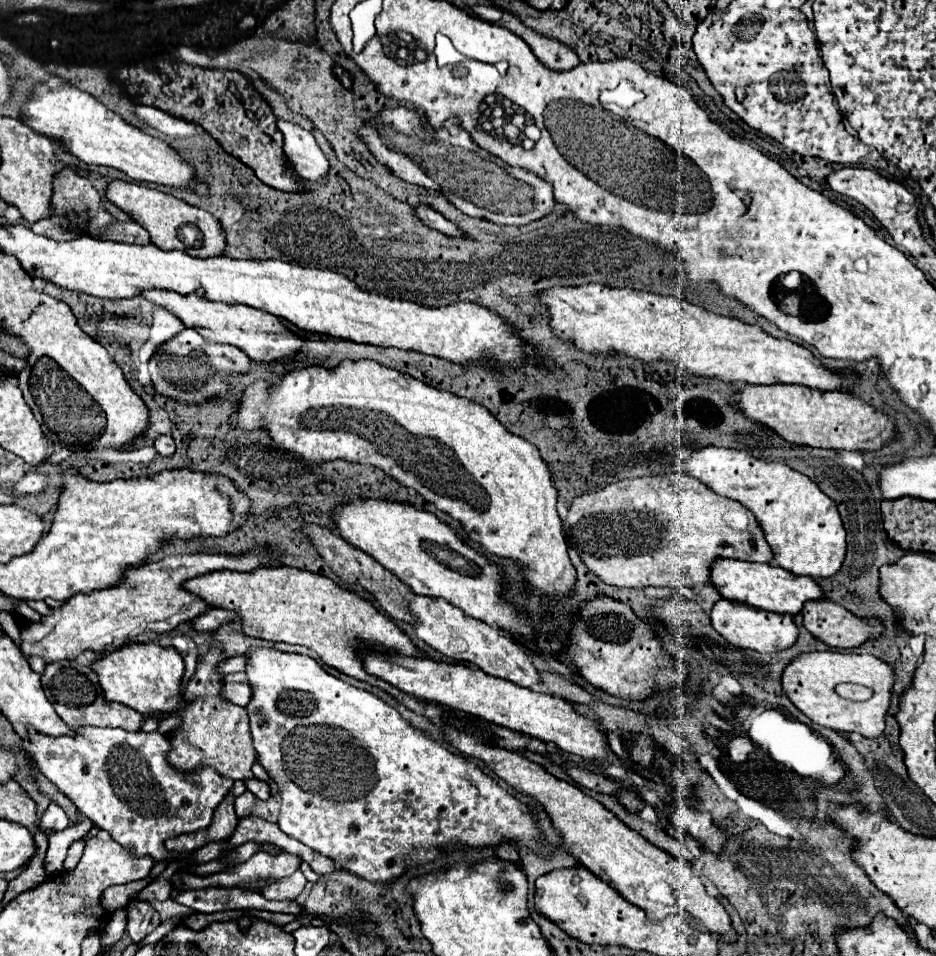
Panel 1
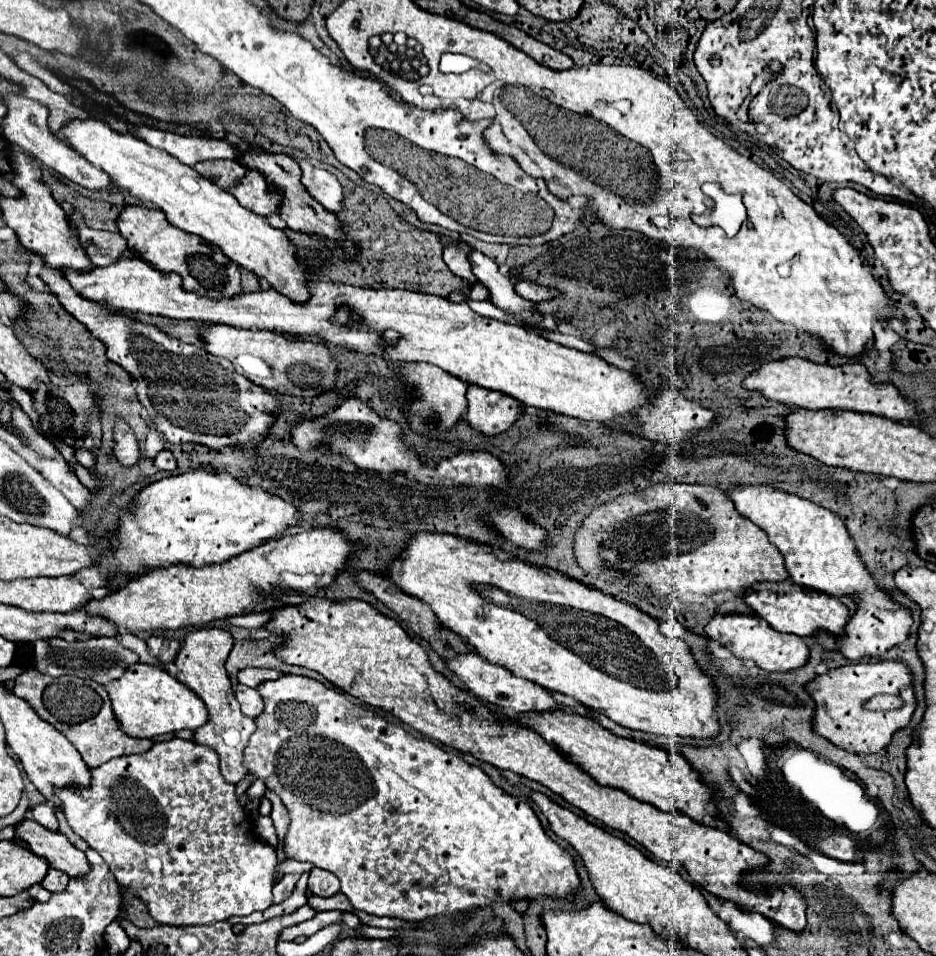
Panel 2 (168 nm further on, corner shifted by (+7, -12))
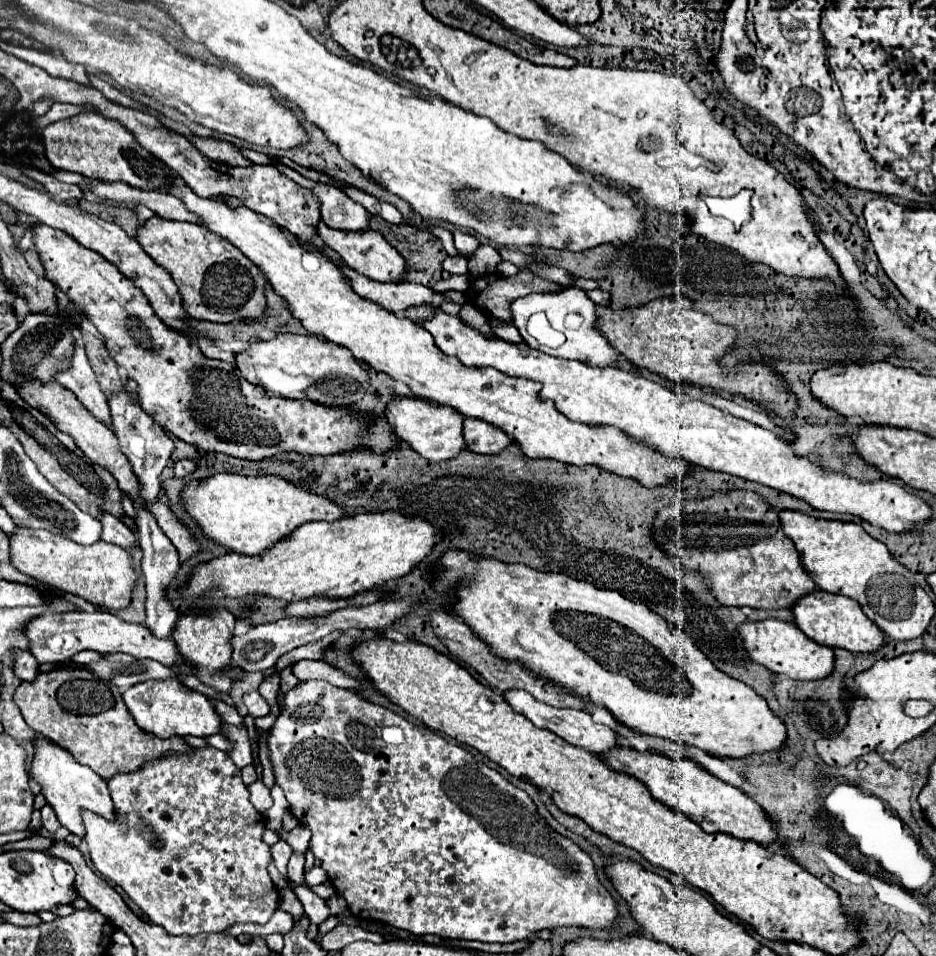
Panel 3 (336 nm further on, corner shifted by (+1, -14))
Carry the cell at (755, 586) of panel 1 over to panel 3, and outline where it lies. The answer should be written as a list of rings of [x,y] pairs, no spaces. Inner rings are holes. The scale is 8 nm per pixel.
[[[819,590],[815,594],[803,596],[791,610],[795,614],[795,624],[799,626],[799,630],[803,630],[811,640],[831,648],[845,648],[855,654],[867,654],[867,652],[871,654],[871,652],[879,652],[889,642],[885,632],[879,630],[879,626],[875,626],[863,614],[861,606],[847,596]]]

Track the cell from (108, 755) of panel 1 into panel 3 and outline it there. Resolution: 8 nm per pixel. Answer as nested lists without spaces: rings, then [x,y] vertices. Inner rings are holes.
[[[205,746],[201,750],[195,750],[195,754],[191,754],[189,758],[175,758],[175,754],[169,754],[169,758],[161,758],[159,762],[151,762],[151,766],[143,766],[143,770],[137,770],[135,774],[117,774],[107,784],[111,788],[111,796],[115,802],[117,820],[107,822],[105,818],[99,818],[97,814],[83,812],[83,824],[87,830],[85,842],[89,846],[89,856],[91,856],[93,866],[97,868],[97,872],[107,876],[109,880],[113,880],[117,886],[121,886],[127,892],[127,896],[149,916],[149,920],[153,924],[163,926],[165,932],[173,934],[173,936],[179,936],[179,934],[193,934],[195,936],[195,934],[223,932],[231,924],[237,924],[237,922],[243,922],[243,924],[269,922],[269,918],[273,916],[273,912],[279,906],[279,892],[273,886],[269,872],[267,872],[267,864],[271,860],[271,848],[261,840],[261,836],[265,832],[265,822],[263,822],[263,816],[249,802],[249,790],[241,780],[241,770],[233,764],[231,758],[227,758],[225,752],[221,752],[213,746]]]

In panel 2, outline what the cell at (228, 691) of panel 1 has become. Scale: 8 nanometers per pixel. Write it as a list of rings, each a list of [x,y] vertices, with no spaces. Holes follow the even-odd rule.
[[[239,684],[235,688],[235,692],[239,692],[239,704],[241,704],[241,712],[249,718],[255,718],[257,712],[261,712],[261,696],[255,688],[249,688],[249,686],[243,686]]]

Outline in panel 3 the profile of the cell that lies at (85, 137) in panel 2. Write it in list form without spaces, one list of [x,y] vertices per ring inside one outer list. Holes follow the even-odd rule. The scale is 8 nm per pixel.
[[[173,178],[173,182],[175,182],[175,186],[171,186],[171,194],[177,194],[177,198],[183,200],[191,212],[197,212],[199,218],[203,218],[203,224],[207,226],[207,230],[227,238],[233,246],[237,246],[251,262],[255,262],[265,272],[273,290],[289,302],[293,316],[297,320],[301,320],[303,328],[309,334],[317,334],[317,336],[321,336],[333,344],[341,344],[341,346],[349,348],[357,360],[365,360],[377,372],[383,372],[383,374],[391,376],[393,380],[401,380],[401,382],[409,384],[411,390],[421,398],[427,398],[427,400],[441,404],[441,406],[449,406],[467,418],[479,418],[487,424],[497,426],[505,434],[509,434],[513,438],[513,442],[517,442],[521,446],[521,452],[527,458],[535,458],[535,460],[551,458],[551,460],[571,464],[571,466],[591,464],[591,466],[597,466],[605,472],[611,472],[611,474],[617,474],[623,478],[633,478],[645,488],[665,486],[667,482],[681,482],[691,472],[693,464],[687,462],[683,456],[657,452],[647,442],[643,442],[643,440],[637,442],[635,438],[627,436],[625,432],[621,432],[615,426],[589,426],[589,424],[579,424],[579,422],[569,420],[563,412],[559,412],[555,408],[553,400],[541,400],[539,398],[539,390],[541,390],[539,382],[533,382],[527,378],[509,378],[507,374],[501,374],[499,370],[491,370],[485,366],[483,368],[463,366],[457,358],[445,356],[443,352],[437,350],[431,334],[421,324],[417,324],[409,318],[397,318],[395,314],[387,312],[385,308],[377,306],[375,302],[361,298],[349,286],[349,282],[343,278],[343,274],[339,276],[339,268],[331,260],[327,260],[319,252],[303,250],[303,246],[299,246],[299,242],[295,242],[295,238],[291,238],[291,234],[287,234],[287,230],[279,230],[279,226],[275,226],[275,222],[271,222],[269,218],[263,218],[259,214],[251,214],[251,210],[227,210],[227,206],[223,206],[223,202],[215,202],[215,198],[199,198],[189,186],[185,186],[185,182],[181,178]]]

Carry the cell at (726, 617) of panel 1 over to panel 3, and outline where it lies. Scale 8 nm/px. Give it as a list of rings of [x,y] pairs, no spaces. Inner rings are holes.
[[[767,618],[763,622],[745,622],[743,626],[739,626],[739,634],[753,662],[767,666],[775,674],[783,674],[793,680],[821,680],[827,678],[835,668],[833,648],[813,642],[791,622],[773,618]]]

